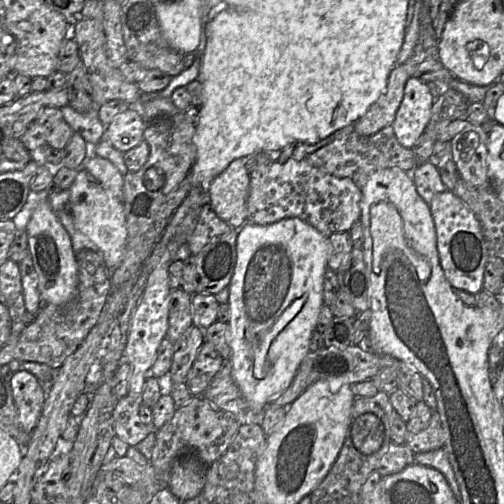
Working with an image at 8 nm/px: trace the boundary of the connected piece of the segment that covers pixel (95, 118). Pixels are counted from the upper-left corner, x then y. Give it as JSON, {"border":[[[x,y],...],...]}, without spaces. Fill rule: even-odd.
{"border":[[[70,105],[61,109],[63,119],[75,133],[78,133],[87,144],[97,145],[105,133],[106,126],[102,124],[98,115],[98,108],[93,106],[85,113],[75,111]]]}

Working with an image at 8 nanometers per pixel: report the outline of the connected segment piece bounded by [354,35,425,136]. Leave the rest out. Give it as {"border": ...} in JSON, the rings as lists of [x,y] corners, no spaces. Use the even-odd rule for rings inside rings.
{"border":[[[421,35],[408,60],[404,64],[393,67],[388,76],[385,91],[354,124],[354,132],[361,136],[371,136],[393,124],[403,99],[405,84],[425,59],[420,39]]]}

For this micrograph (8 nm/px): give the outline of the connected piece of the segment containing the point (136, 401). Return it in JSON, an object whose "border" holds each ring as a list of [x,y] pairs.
{"border":[[[127,394],[119,399],[113,411],[113,430],[129,447],[140,443],[152,430],[139,416],[142,394]]]}

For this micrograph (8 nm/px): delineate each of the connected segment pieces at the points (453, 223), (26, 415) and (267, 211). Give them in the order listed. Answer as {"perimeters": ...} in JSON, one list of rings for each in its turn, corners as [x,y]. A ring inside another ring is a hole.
{"perimeters":[[[[449,190],[434,195],[429,208],[435,225],[439,261],[446,279],[454,289],[477,295],[483,289],[484,270],[488,262],[487,244],[478,219]]],[[[18,370],[10,381],[18,420],[24,432],[31,434],[45,400],[40,381],[30,372]]],[[[288,159],[284,163],[280,163],[278,161],[266,165],[265,167],[259,167],[250,173],[250,185],[249,185],[249,194],[247,198],[247,221],[250,223],[258,224],[258,225],[268,225],[284,218],[299,218],[313,227],[315,227],[321,234],[325,237],[330,237],[334,233],[338,232],[349,232],[352,225],[359,220],[361,215],[360,202],[362,198],[362,191],[351,179],[349,178],[337,178],[330,174],[323,172],[322,170],[311,166],[306,159],[295,160]]]]}

